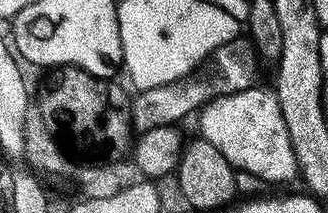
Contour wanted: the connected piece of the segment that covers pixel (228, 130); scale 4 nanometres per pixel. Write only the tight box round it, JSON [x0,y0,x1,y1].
[200,88,298,182]

